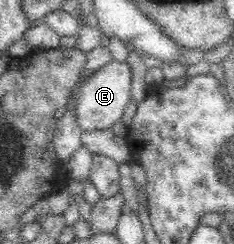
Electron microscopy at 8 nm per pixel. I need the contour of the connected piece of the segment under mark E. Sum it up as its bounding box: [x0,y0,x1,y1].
[78,59,132,130]

